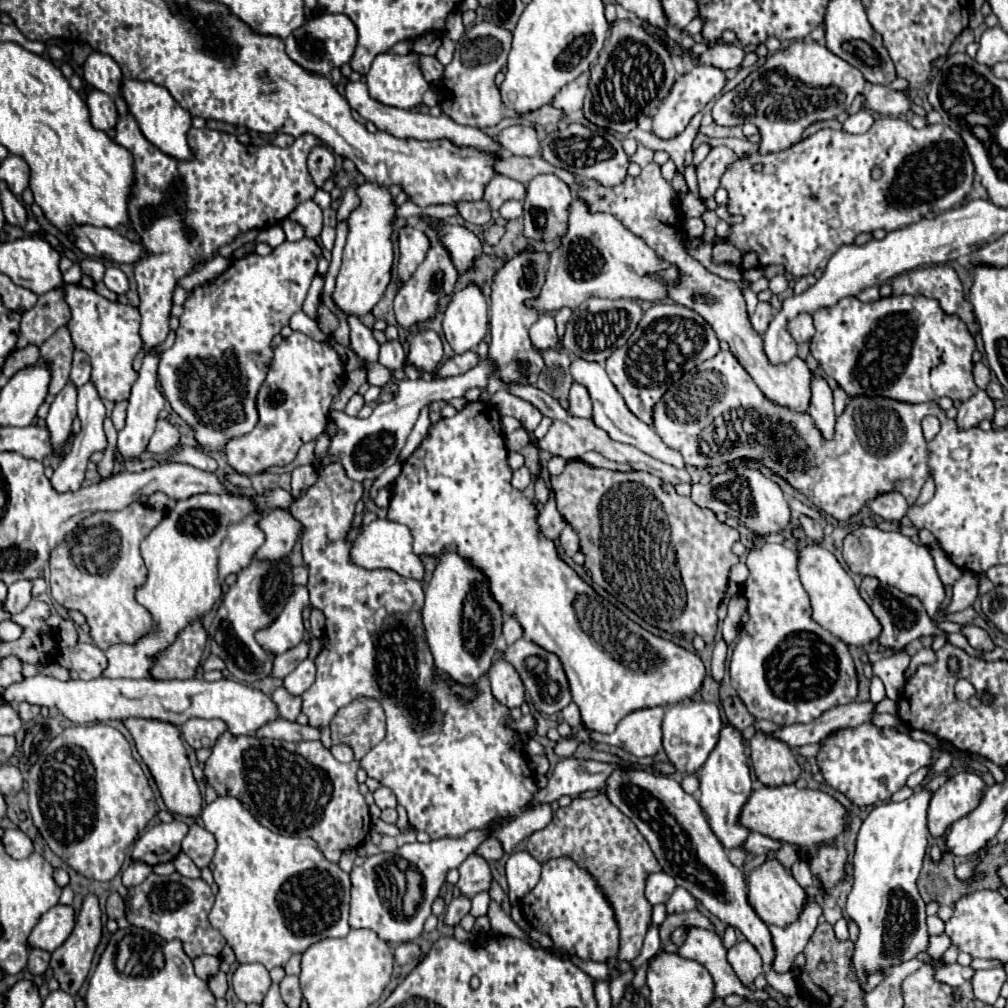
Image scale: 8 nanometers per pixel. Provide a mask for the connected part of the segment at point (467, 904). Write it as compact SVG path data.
M465 896L453 898L451 904L447 906L447 912L445 912L443 922L445 922L447 926L459 924L459 920L461 920L465 914L469 914L469 908L471 908L471 900L469 900L469 898L465 898Z

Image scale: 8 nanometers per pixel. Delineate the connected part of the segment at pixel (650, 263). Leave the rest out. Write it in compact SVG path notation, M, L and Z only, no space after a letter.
M573 200L569 208L569 230L561 238L561 246L551 254L545 270L545 284L537 298L525 300L529 308L553 312L559 308L577 308L591 296L599 298L641 298L659 302L667 298L667 284L677 280L677 270L663 262L641 238L631 234L611 214L591 214L581 200Z

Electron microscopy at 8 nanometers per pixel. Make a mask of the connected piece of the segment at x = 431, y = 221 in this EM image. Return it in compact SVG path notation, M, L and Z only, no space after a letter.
M419 216L419 220L425 226L437 230L441 244L449 250L449 256L459 274L465 274L467 270L473 268L475 258L483 252L483 242L473 232L469 232L463 226L441 224L437 218L431 218L431 216Z

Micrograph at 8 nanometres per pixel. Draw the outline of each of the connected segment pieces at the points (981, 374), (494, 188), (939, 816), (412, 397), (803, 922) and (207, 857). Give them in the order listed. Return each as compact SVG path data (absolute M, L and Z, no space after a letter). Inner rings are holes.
M977 362L975 368L973 368L973 376L975 376L975 384L979 388L985 388L989 384L989 380L991 380L991 370L983 362Z
M497 174L485 188L485 200L491 204L493 210L499 210L505 200L519 200L525 198L525 184Z
M961 772L947 780L943 788L939 788L929 804L927 826L933 838L941 838L953 822L967 816L981 802L985 782L981 776L973 772Z
M483 358L475 368L471 368L469 372L465 372L461 376L455 376L455 378L401 380L401 382L397 382L397 386L399 386L397 396L391 402L377 404L373 414L365 420L347 416L345 412L331 412L331 420L337 424L339 432L331 438L329 450L315 460L315 468L325 466L325 464L339 458L339 462L343 464L343 468L351 480L363 482L363 480L379 478L385 468L397 464L399 454L407 442L407 436L409 436L413 424L417 422L419 410L423 406L429 406L433 400L449 400L449 398L465 396L465 392L469 388L475 388L475 386L485 388L487 378L493 376L493 370L495 370L495 366L489 364L487 358Z
M809 898L809 904L801 912L799 920L795 924L789 924L785 928L779 926L769 926L771 938L773 938L773 948L775 948L775 960L771 964L771 970L777 974L785 974L791 970L793 960L799 952L803 952L805 944L813 936L817 928L817 918L823 914L821 906L817 904L815 898Z
M191 824L187 836L181 842L181 850L199 866L205 868L209 866L213 852L215 852L215 836L211 832L207 832L203 826L199 824Z

